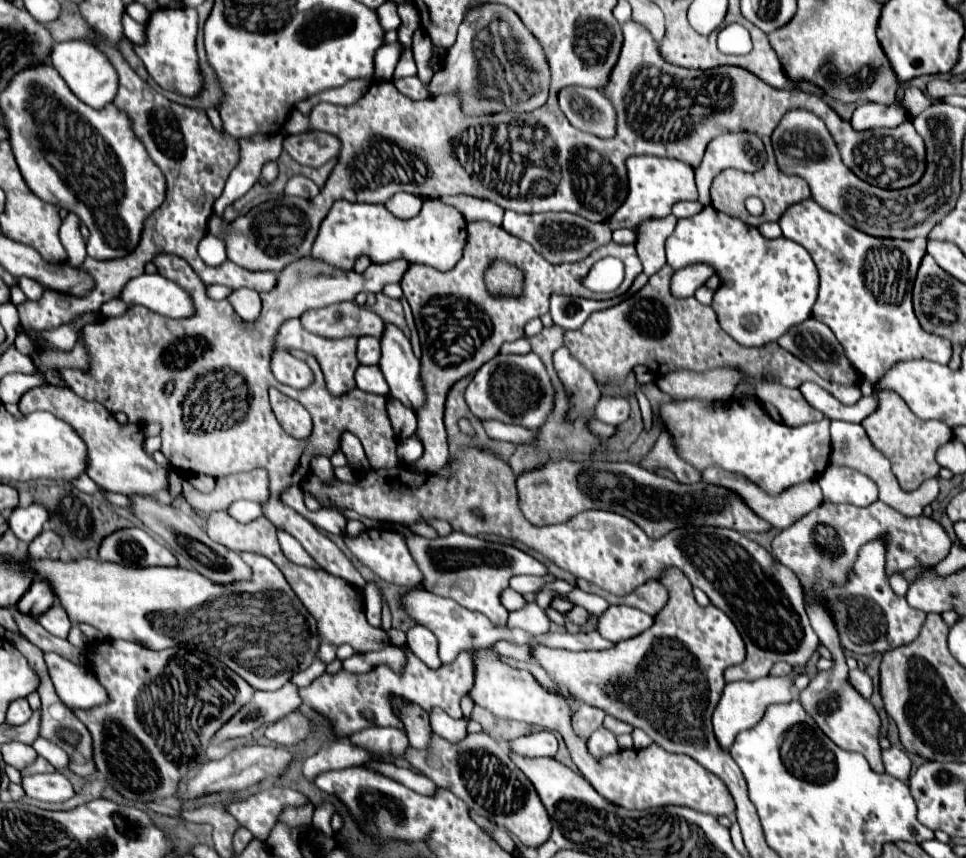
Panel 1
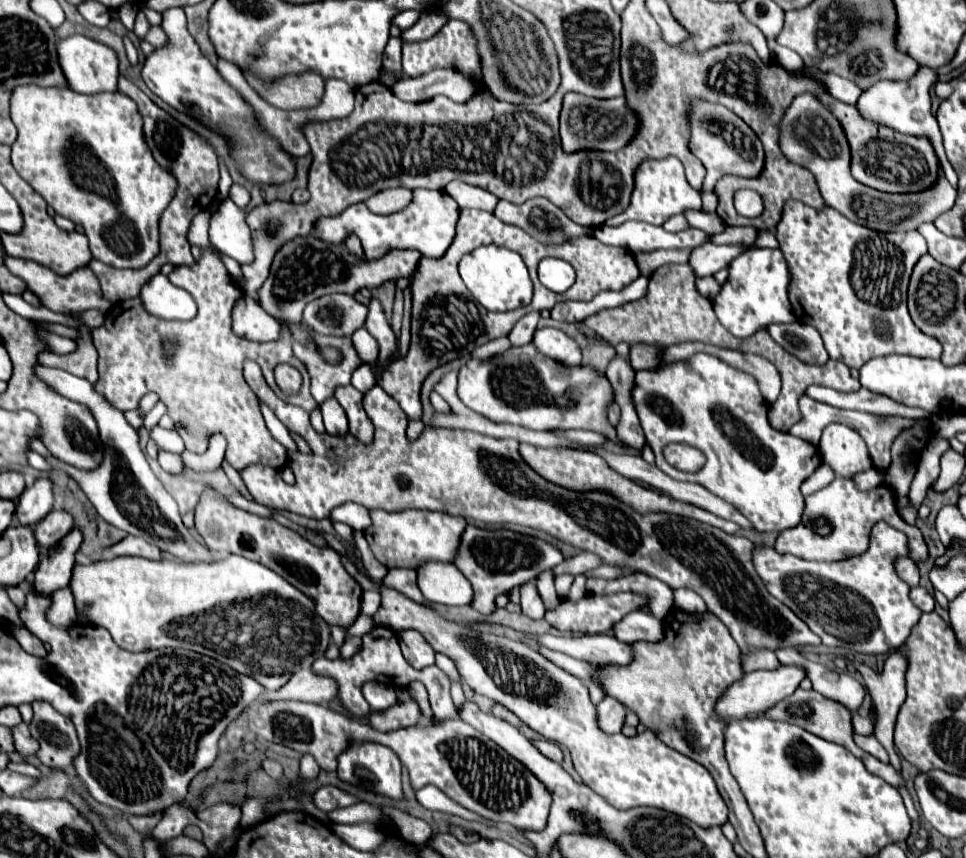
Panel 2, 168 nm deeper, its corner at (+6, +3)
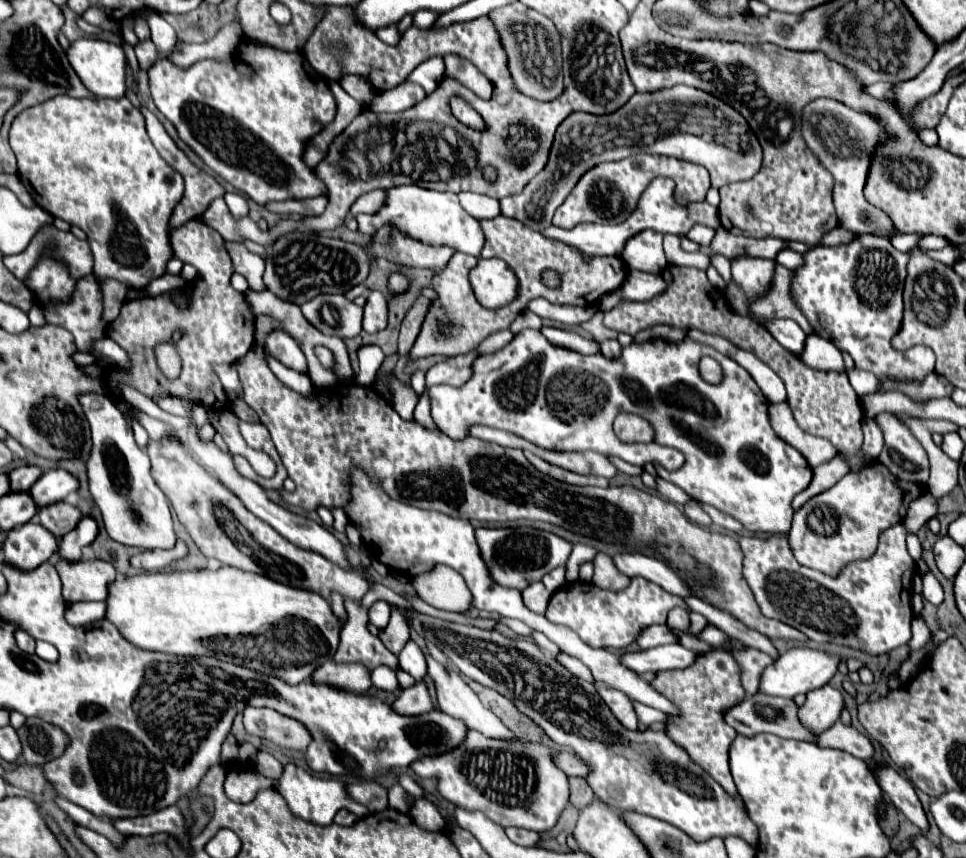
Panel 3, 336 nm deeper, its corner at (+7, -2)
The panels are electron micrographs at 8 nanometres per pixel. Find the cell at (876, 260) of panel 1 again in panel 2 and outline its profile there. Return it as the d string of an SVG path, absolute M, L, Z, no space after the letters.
M787 201L775 237L789 265L791 283L787 293L795 319L813 325L821 333L831 359L859 369L869 359L893 353L931 359L941 357L941 343L921 333L907 311L907 285L911 271L915 263L927 253L927 241L917 231L881 233L849 221L831 207L817 211L801 201Z

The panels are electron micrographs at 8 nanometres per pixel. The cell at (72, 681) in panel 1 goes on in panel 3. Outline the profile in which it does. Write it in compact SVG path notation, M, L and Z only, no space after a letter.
M16 630L14 638L16 638L16 644L18 644L18 648L20 648L20 650L24 650L24 652L28 652L28 654L34 654L36 640L34 640L32 636L28 636L28 634L26 634L26 632L22 632L22 630Z

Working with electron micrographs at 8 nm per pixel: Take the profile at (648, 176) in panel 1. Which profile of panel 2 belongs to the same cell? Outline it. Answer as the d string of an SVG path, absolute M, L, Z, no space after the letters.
M673 157L661 159L661 161L649 159L649 161L643 161L637 167L631 205L625 209L625 213L611 217L605 223L607 225L621 225L625 221L645 221L645 223L651 223L651 225L663 225L669 217L685 213L689 209L701 211L703 205L701 205L701 193L697 193L693 187L687 185L683 165L677 163L677 159L673 159Z

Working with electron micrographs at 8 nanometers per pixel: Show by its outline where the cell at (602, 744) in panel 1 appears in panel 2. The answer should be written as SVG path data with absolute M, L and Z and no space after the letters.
M605 695L603 701L597 705L597 715L599 715L599 725L601 729L605 729L605 733L621 733L627 709L617 699Z

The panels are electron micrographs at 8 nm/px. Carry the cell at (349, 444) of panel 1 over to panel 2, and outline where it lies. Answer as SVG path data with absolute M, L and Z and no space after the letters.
M335 397L323 401L321 405L321 413L323 413L323 423L325 423L325 429L329 435L345 435L349 429L347 429L347 417L345 417L345 411L343 407L337 403Z

